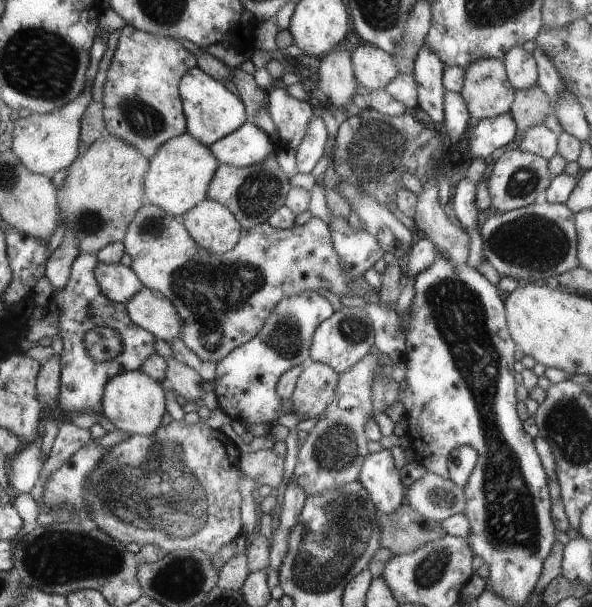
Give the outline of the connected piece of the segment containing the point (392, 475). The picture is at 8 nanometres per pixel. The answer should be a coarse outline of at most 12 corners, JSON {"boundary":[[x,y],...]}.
{"boundary":[[388,448],[369,454],[356,480],[380,514],[406,487]]}

